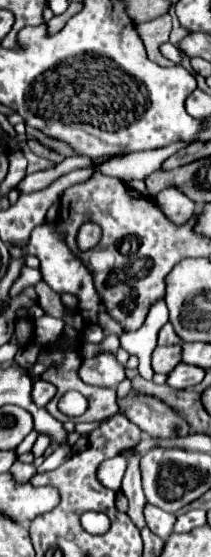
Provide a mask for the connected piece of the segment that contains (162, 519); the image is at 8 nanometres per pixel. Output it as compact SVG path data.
M146 505L144 507L144 515L146 515L146 525L150 527L150 531L154 535L158 535L160 539L166 539L170 533L172 533L172 527L174 527L174 521L176 521L176 515L172 513L166 513L154 505Z

